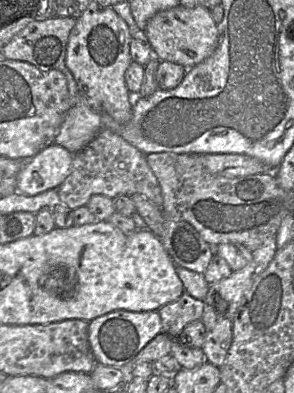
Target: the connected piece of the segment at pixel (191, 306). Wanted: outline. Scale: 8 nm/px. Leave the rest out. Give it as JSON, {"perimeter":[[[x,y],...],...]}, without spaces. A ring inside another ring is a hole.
{"perimeter":[[[184,292],[177,300],[157,310],[162,322],[162,332],[172,338],[177,338],[188,323],[201,320],[204,306],[203,300]]]}

